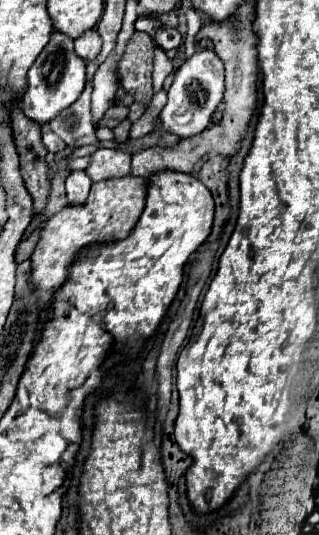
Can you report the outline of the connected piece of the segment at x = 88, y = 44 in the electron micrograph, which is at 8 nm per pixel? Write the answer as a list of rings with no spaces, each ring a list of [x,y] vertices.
[[[91,29],[91,31],[85,31],[81,37],[77,37],[75,41],[75,53],[81,57],[81,59],[89,59],[93,61],[97,57],[101,49],[101,37],[97,37],[97,29]]]

